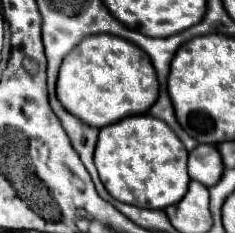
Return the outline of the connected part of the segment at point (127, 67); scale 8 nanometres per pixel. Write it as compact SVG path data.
M89 35L65 59L57 79L63 107L91 127L105 127L129 115L141 115L157 101L159 83L153 63L141 47L115 35Z

